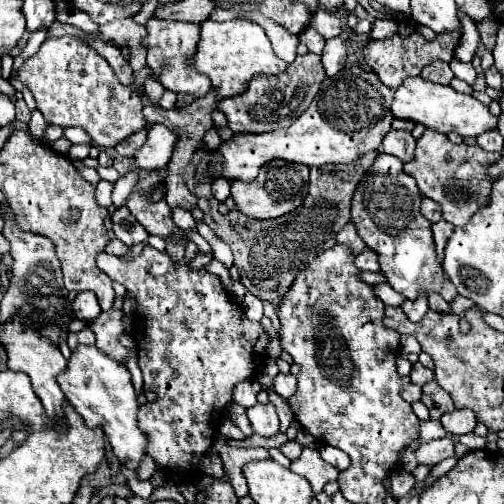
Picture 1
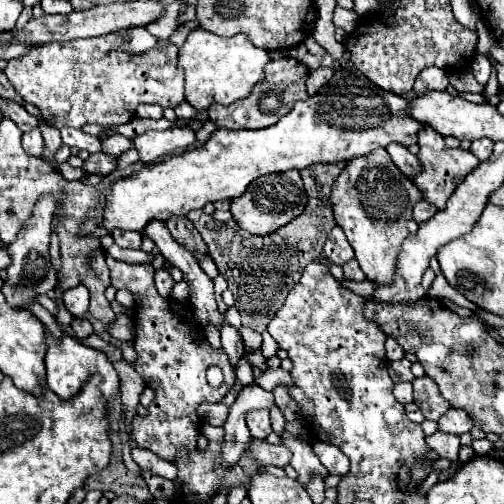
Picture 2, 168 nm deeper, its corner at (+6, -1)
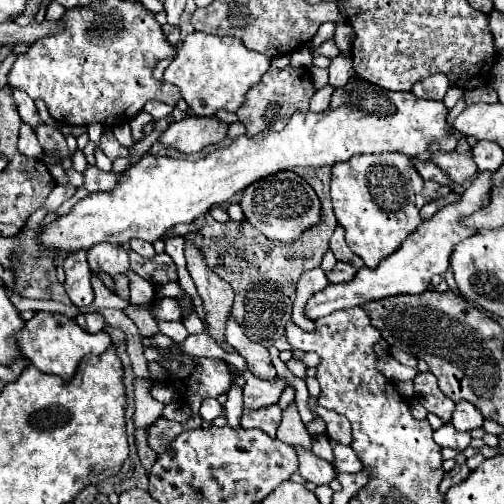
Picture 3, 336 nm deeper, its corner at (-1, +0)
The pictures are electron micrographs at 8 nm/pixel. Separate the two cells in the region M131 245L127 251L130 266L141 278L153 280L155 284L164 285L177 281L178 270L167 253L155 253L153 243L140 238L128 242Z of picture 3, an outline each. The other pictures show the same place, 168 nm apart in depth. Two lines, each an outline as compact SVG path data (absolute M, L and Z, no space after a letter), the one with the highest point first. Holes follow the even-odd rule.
M140 238L132 239L128 243L129 245L131 245L130 250L133 250L134 252L141 254L141 256L144 256L144 258L155 257L156 253L153 248L153 243L140 240Z
M128 250L130 266L141 278L153 280L155 284L164 285L177 281L178 270L167 253L155 254L153 258L144 258L141 254Z

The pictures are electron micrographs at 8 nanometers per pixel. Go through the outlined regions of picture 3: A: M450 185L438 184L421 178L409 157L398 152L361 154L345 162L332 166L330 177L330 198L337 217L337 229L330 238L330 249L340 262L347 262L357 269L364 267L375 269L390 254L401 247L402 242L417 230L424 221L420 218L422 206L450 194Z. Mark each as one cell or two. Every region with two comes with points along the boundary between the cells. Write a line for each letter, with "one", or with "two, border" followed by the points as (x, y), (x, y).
A: two, border (338, 225), (343, 229), (346, 244), (362, 260), (364, 266)

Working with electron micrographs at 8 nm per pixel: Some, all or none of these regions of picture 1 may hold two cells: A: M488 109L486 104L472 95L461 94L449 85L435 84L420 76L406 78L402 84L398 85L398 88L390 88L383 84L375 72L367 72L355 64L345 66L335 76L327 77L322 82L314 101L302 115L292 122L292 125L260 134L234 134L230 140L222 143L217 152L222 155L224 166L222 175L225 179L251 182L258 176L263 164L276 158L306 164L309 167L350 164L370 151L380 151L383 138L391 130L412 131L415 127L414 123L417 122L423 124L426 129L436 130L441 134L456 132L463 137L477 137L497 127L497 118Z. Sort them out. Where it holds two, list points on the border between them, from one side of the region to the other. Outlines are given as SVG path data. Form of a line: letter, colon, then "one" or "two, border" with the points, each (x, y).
A: two, border (394, 89), (389, 103), (390, 112), (396, 117), (409, 119), (413, 123)

